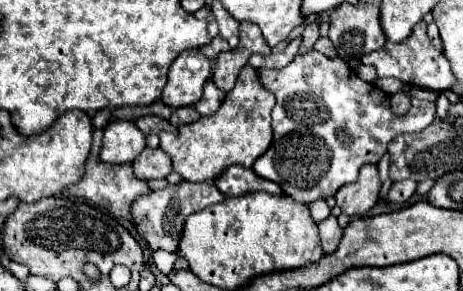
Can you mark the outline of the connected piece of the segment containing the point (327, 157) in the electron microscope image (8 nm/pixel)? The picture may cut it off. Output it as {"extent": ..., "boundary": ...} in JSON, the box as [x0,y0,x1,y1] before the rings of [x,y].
{"extent":[253,50,435,204],"boundary":[[[317,50],[299,54],[285,68],[261,68],[261,84],[275,94],[277,104],[273,108],[273,142],[271,148],[253,162],[255,174],[273,180],[281,190],[297,202],[311,204],[321,198],[335,196],[335,192],[349,182],[355,182],[359,168],[365,164],[377,164],[387,152],[387,144],[403,132],[421,132],[435,118],[435,104],[429,100],[415,100],[405,116],[397,116],[389,108],[389,96],[377,86],[363,82],[341,58],[327,58]]]}

